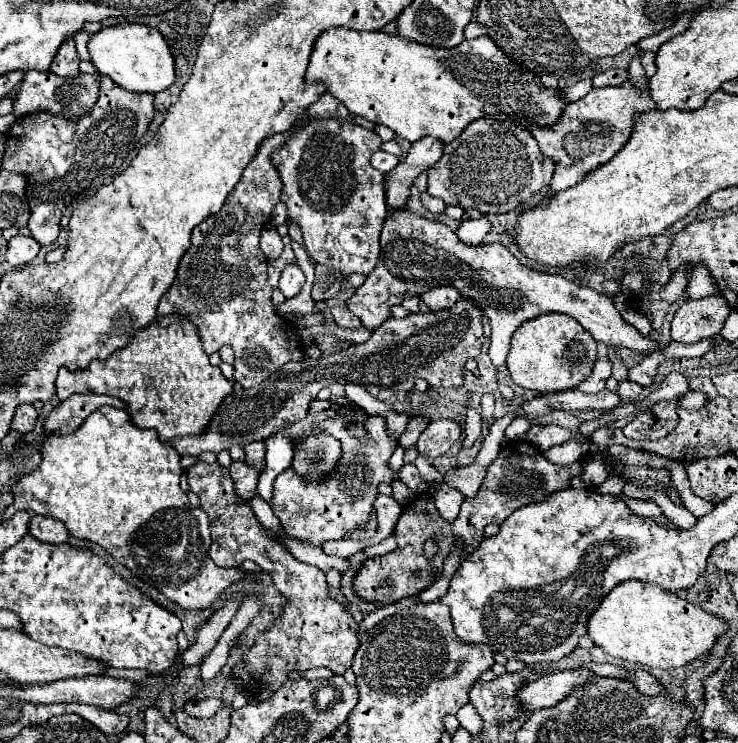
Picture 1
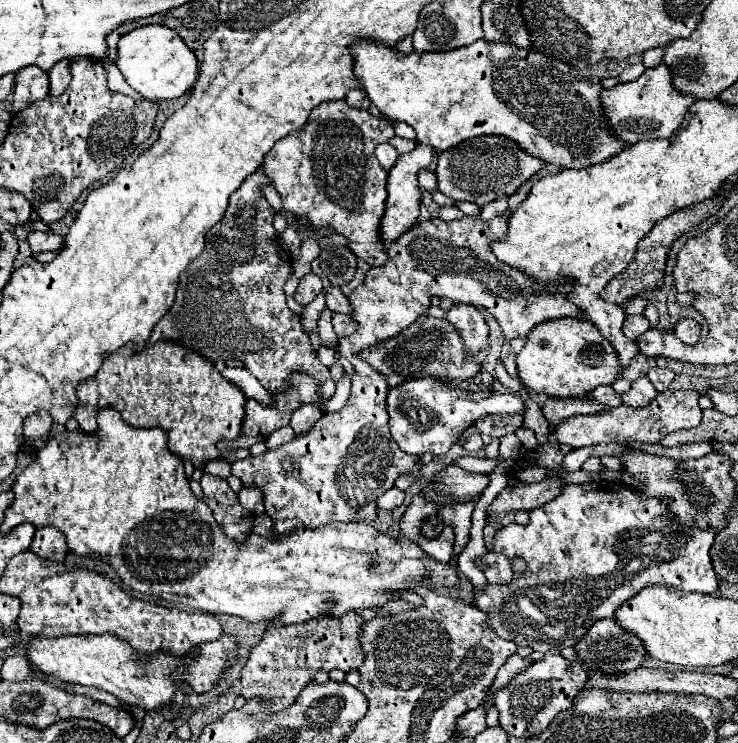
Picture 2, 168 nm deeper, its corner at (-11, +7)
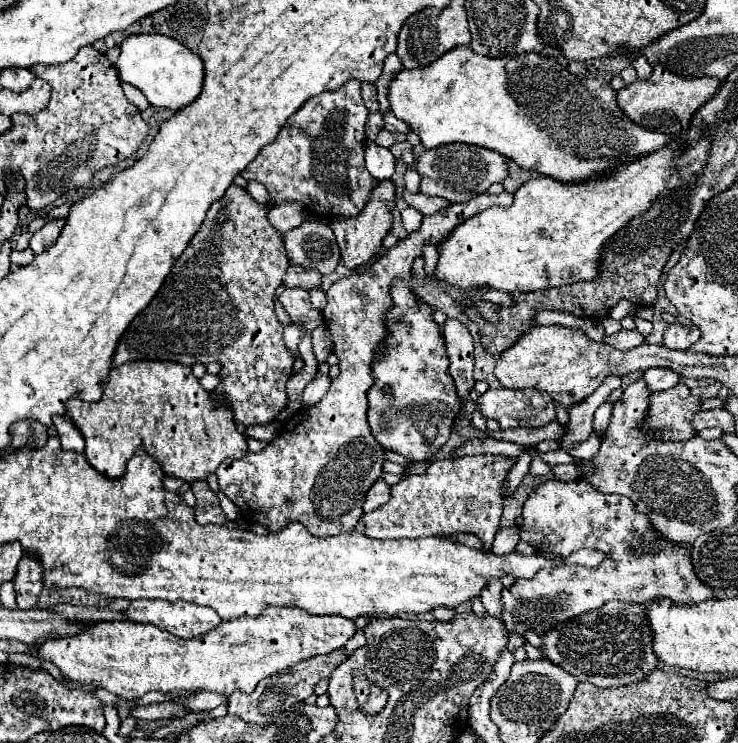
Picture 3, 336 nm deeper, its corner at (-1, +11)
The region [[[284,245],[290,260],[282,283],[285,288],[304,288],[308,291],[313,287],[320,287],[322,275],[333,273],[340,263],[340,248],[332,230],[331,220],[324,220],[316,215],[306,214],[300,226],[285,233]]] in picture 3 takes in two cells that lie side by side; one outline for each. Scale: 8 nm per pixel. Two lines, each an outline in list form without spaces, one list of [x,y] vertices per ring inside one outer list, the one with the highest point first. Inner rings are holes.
[[[306,214],[300,226],[284,235],[290,264],[310,268],[318,274],[331,274],[340,263],[341,253],[331,220]]]
[[[290,264],[285,272],[282,285],[285,288],[304,288],[310,290],[313,287],[320,287],[322,274],[318,274],[310,268],[303,268]]]

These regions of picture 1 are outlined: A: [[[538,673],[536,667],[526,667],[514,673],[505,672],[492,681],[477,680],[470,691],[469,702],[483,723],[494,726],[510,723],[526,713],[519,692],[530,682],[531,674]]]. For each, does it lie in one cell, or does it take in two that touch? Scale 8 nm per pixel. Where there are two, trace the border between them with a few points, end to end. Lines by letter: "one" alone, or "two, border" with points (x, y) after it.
A: one

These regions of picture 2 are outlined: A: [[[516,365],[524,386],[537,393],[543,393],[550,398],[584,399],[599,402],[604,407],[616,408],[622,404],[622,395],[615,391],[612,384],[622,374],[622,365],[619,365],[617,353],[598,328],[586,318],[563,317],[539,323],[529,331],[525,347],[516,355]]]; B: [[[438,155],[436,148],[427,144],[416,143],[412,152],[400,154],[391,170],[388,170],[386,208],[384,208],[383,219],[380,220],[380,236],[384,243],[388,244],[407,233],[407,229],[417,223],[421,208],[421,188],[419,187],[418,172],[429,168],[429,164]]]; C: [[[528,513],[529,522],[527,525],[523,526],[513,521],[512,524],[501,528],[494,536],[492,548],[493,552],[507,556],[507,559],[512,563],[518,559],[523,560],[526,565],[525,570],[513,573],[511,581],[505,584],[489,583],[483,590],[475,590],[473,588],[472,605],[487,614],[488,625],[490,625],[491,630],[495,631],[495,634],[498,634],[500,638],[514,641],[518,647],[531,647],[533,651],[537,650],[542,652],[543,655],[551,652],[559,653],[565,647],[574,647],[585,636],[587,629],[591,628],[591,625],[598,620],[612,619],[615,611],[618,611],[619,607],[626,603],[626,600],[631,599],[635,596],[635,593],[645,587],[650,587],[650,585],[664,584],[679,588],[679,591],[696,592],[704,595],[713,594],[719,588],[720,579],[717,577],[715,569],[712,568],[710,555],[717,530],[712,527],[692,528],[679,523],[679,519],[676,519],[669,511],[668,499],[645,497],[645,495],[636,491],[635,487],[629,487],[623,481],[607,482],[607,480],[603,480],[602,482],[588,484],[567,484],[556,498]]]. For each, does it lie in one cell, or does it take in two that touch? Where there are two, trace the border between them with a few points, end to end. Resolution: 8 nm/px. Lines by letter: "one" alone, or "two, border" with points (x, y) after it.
A: two, border (611, 385), (602, 384), (597, 386), (583, 398)
B: one
C: one

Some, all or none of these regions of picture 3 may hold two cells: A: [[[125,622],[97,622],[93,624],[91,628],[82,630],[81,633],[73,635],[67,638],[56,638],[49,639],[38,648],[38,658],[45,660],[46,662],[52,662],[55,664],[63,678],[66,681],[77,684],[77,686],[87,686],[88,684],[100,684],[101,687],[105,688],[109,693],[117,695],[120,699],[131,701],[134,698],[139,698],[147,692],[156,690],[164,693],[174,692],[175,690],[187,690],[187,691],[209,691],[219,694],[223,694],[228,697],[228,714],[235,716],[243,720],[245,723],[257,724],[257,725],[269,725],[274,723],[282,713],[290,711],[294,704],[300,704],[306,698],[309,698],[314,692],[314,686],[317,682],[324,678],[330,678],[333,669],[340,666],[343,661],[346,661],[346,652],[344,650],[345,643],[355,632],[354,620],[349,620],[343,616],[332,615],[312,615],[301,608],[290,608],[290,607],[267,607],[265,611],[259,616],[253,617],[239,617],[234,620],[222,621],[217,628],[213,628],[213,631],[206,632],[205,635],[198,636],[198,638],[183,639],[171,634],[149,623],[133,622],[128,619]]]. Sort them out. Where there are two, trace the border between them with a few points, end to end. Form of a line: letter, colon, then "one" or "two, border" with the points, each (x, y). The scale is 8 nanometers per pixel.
A: two, border (343, 649), (302, 659), (283, 672), (265, 677), (249, 693), (236, 690), (227, 696)

